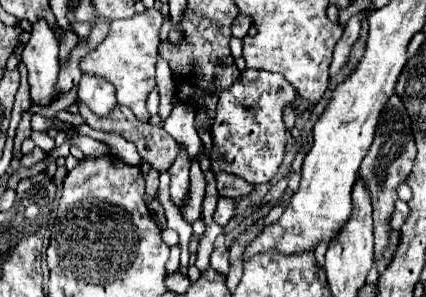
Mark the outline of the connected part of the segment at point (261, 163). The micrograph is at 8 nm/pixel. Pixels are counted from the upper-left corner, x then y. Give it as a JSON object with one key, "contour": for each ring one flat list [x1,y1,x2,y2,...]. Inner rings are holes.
{"contour":[[246,68,236,84,228,86,218,96,218,106,212,124,212,174,228,172,238,178,244,178,250,184,270,182,282,164,286,148,286,128,282,122,282,110,291,104,295,117,302,116,297,103,296,90,284,80,284,76]]}

